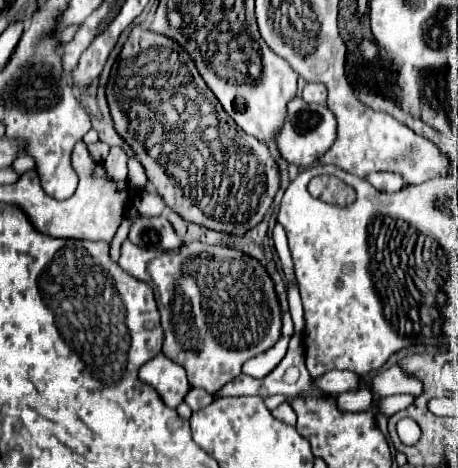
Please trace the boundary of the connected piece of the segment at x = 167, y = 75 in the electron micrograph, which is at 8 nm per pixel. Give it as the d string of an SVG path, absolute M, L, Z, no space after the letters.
M134 26L112 66L106 100L114 130L134 150L152 188L164 198L168 208L184 220L228 234L244 234L264 218L280 186L276 162L260 140L242 132L228 114L222 112L222 106L196 72L194 62L180 46L176 46L176 42L152 34L142 26Z

